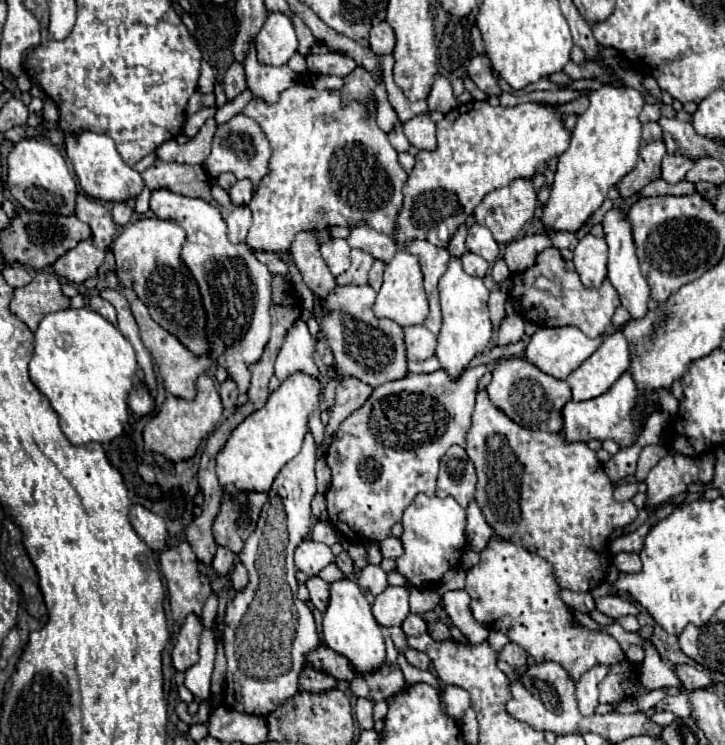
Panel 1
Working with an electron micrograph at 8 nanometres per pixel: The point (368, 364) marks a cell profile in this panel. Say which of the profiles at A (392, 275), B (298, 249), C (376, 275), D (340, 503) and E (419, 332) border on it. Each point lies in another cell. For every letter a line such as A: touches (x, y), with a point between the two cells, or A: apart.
A: touches (384, 317)
B: touches (328, 293)
C: touches (371, 286)
D: touches (392, 380)
E: touches (404, 345)

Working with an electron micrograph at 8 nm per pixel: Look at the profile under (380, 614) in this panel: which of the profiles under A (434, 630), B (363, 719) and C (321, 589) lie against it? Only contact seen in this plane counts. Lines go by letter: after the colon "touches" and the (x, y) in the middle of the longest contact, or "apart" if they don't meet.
A: apart
B: apart
C: apart

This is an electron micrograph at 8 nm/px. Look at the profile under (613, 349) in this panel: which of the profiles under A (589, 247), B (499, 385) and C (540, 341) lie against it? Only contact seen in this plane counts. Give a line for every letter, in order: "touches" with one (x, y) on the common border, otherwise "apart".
A: apart
B: touches (569, 388)
C: touches (585, 359)

